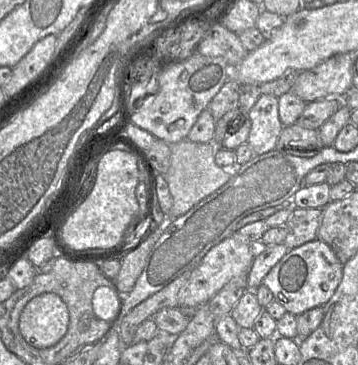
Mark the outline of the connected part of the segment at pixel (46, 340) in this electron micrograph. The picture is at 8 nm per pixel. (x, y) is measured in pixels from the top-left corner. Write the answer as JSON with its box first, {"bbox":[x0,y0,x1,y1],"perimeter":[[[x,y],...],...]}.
{"bbox":[19,292,69,349],"perimeter":[[[45,292],[32,298],[19,317],[19,331],[24,340],[37,349],[56,345],[69,326],[67,305],[55,293]]]}

